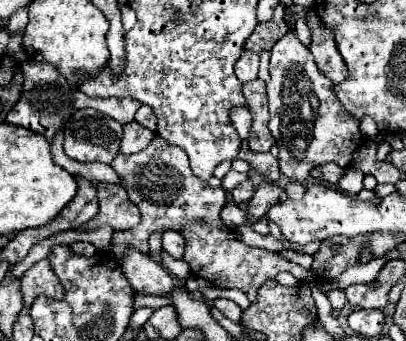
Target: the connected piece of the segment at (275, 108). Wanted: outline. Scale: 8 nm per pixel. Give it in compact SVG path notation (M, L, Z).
M289 30L271 48L269 74L269 130L279 148L281 172L293 182L305 182L315 166L323 166L327 162L349 166L351 154L365 140L359 132L359 120L351 118L343 110L331 90L333 82L319 72L309 48L297 40L293 30Z

